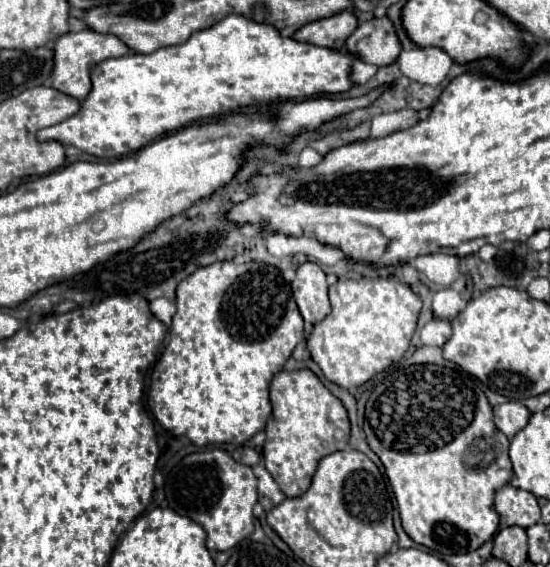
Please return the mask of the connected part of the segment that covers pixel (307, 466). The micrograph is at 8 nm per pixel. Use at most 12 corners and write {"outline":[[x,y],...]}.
{"outline":[[308,369],[270,383],[264,465],[286,497],[348,445],[348,415]]}

